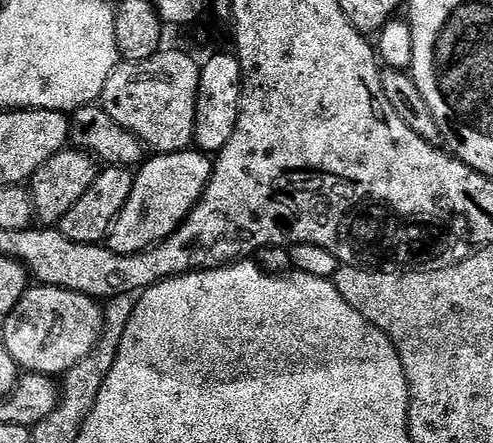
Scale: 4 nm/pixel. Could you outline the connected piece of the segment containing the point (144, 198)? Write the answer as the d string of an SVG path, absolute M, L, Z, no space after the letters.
M196 149L175 151L169 155L156 153L145 158L142 166L135 172L136 180L134 181L134 189L130 193L130 201L126 201L122 213L116 219L116 223L106 240L106 246L122 256L137 255L139 251L147 251L149 247L154 247L169 239L183 225L186 217L195 209L196 203L202 197L202 193L212 176L212 164L213 160L207 154Z

